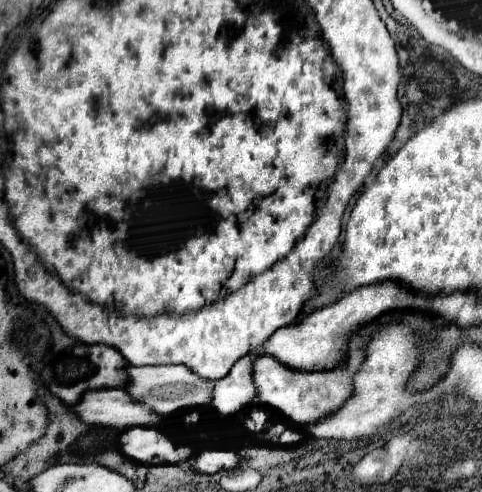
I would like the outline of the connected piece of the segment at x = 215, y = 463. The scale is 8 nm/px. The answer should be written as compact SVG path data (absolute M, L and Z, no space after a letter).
M202 451L188 465L200 473L218 473L222 469L234 469L242 463L242 457L234 451Z

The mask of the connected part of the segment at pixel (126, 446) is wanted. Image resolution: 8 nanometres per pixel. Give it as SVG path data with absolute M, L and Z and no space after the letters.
M150 427L128 429L120 437L120 451L144 465L176 465L196 453L190 445L176 445L166 433Z

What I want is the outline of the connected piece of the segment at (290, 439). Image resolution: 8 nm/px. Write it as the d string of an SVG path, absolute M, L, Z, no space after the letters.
M287 428L280 436L280 442L283 444L292 444L303 441L306 438L306 434L295 430Z

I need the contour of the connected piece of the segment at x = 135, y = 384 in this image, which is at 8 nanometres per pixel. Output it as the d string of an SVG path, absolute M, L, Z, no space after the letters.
M150 365L150 367L130 367L128 369L130 381L126 385L126 391L138 399L140 403L152 407L156 413L170 415L174 411L186 409L186 407L198 407L208 405L212 401L212 387L214 381L200 379L196 373L188 371L184 365Z

